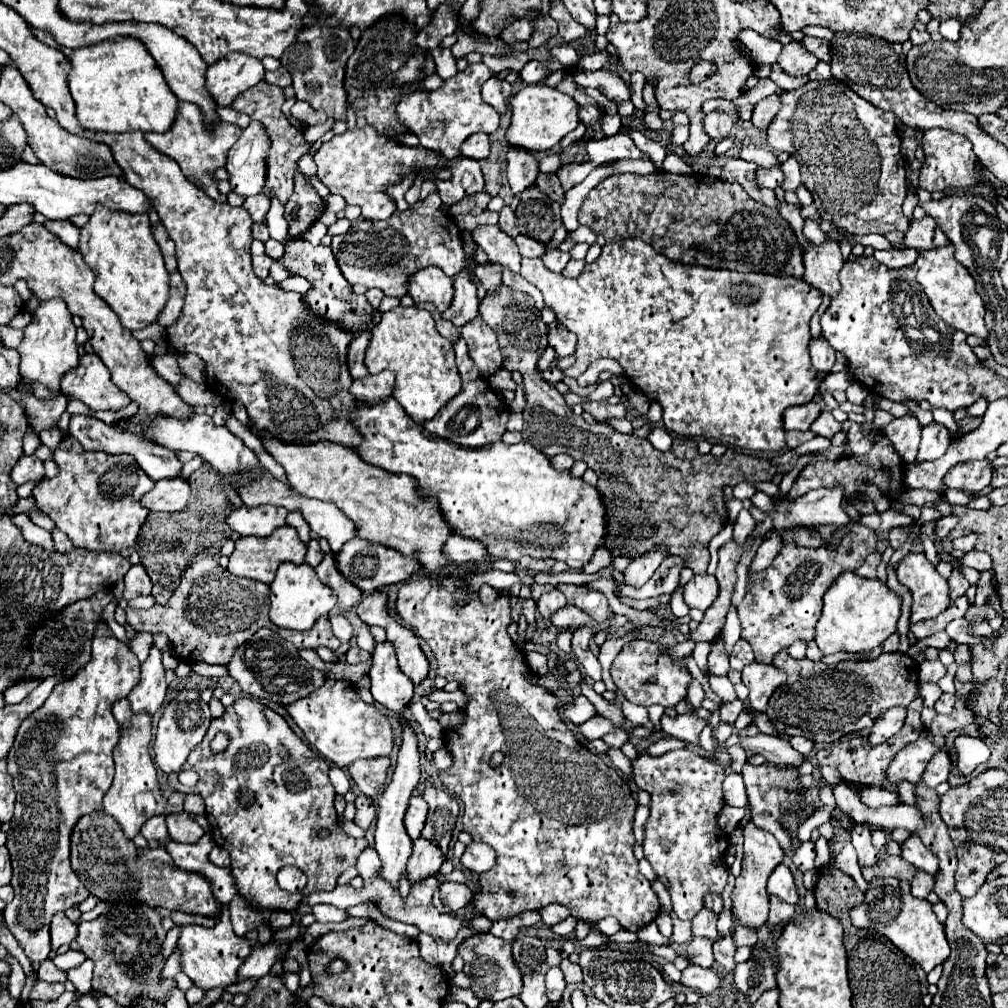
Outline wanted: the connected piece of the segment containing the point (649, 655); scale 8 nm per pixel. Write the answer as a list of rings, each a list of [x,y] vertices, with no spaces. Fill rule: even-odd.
[[[634,640],[628,645],[624,645],[620,649],[620,653],[616,655],[616,659],[612,661],[612,667],[610,667],[612,681],[618,685],[618,689],[624,693],[624,697],[630,703],[644,705],[644,707],[650,707],[650,705],[674,707],[676,703],[680,703],[686,697],[692,677],[680,663],[676,663],[666,653],[666,649],[666,646],[658,642]],[[652,677],[654,677],[654,681],[649,681]]]

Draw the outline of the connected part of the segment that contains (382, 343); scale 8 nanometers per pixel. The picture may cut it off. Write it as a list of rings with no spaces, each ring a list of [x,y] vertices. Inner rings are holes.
[[[418,305],[408,309],[396,307],[382,313],[382,321],[372,329],[372,339],[366,349],[366,367],[370,373],[380,373],[384,369],[394,371],[396,383],[392,395],[418,425],[430,421],[438,409],[458,395],[462,385],[452,343],[436,331],[432,315]]]

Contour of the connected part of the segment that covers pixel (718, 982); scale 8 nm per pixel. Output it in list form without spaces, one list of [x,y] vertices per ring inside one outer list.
[[[688,965],[682,971],[682,979],[680,983],[686,987],[692,987],[702,994],[711,994],[714,990],[722,985],[724,975],[718,974],[712,969],[698,967],[698,965]]]

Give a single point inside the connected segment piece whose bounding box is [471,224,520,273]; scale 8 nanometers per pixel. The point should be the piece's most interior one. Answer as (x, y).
(492, 239)

